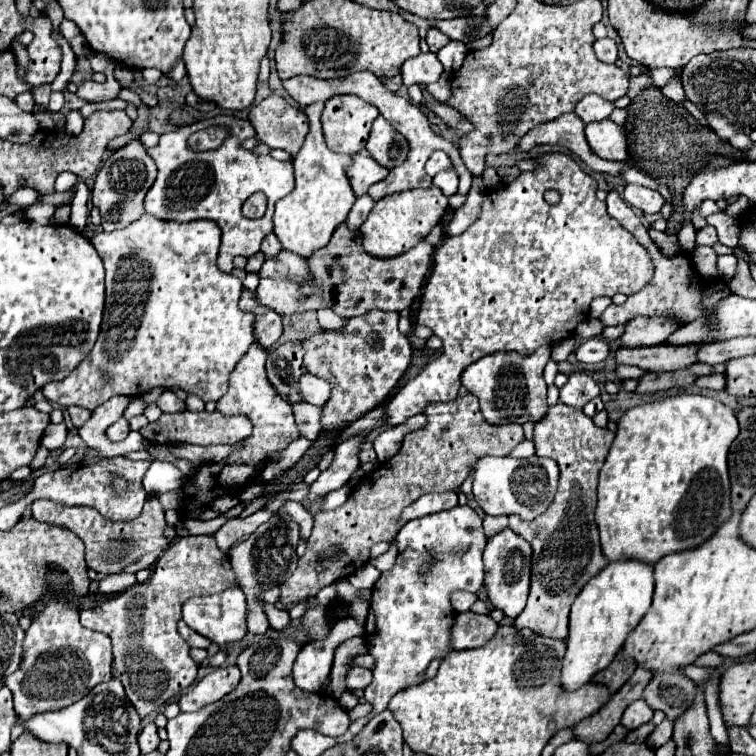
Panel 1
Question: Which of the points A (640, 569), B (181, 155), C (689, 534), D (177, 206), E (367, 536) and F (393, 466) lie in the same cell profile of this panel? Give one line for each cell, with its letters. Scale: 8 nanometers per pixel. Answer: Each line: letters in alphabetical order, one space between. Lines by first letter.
A
B D
C
E F

